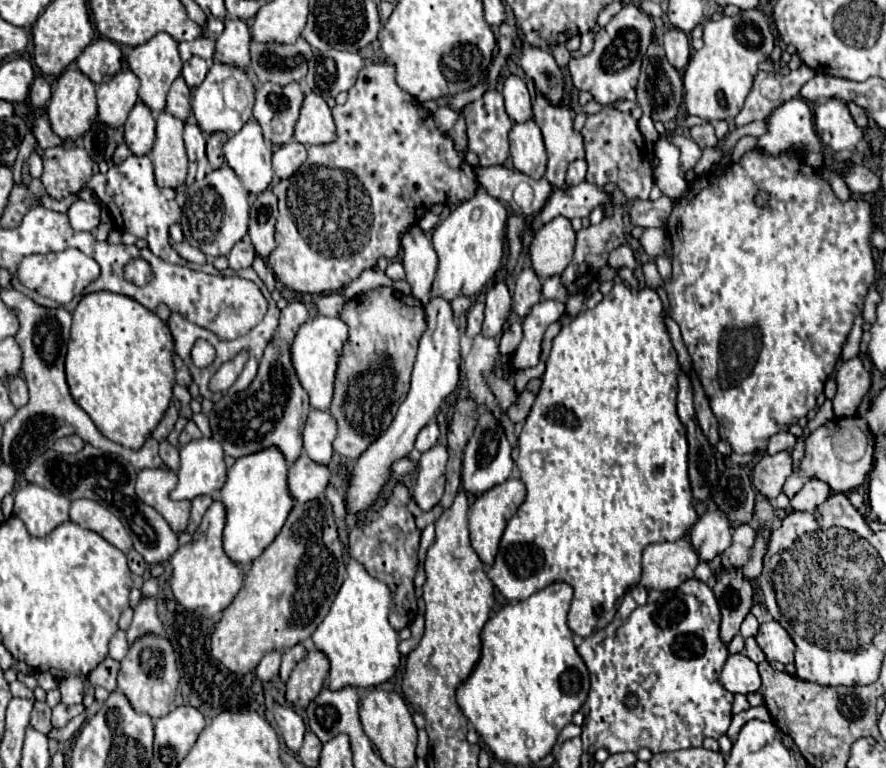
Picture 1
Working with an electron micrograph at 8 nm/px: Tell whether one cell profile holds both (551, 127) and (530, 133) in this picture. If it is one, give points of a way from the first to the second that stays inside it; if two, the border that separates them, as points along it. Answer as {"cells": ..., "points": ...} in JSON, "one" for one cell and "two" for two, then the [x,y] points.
{"cells":"two","points":[[533,119],[542,131],[545,151],[548,155],[545,177]]}

